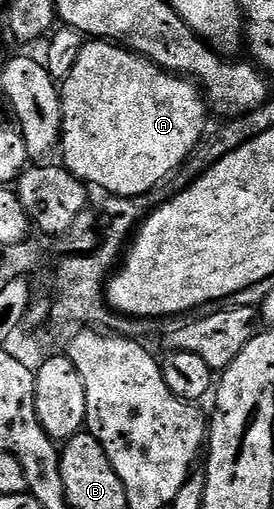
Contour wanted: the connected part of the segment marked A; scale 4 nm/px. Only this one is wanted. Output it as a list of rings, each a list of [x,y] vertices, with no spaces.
[[[107,40],[83,43],[73,70],[62,82],[60,111],[64,118],[58,146],[64,149],[64,169],[89,187],[97,186],[105,195],[120,198],[142,197],[154,184],[170,176],[200,145],[205,137],[204,121],[210,118],[205,95],[197,83],[170,74],[155,62]]]

